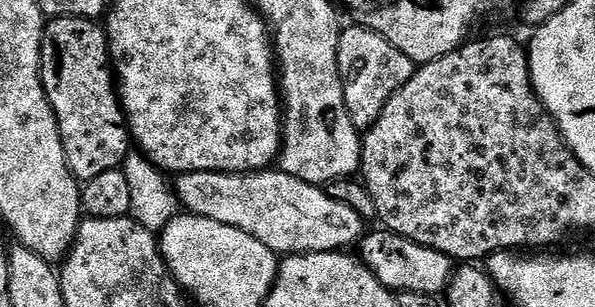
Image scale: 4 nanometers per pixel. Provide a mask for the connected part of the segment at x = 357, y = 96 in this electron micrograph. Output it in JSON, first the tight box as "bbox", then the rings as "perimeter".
{"bbox":[337,24,417,132],"perimeter":[[[351,24],[339,35],[337,48],[339,75],[345,92],[345,108],[349,108],[349,116],[360,132],[365,132],[385,112],[385,104],[393,100],[393,96],[415,75],[417,66],[405,56],[405,52],[397,52],[385,36],[365,26]]]}

